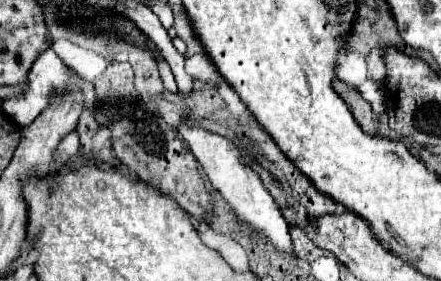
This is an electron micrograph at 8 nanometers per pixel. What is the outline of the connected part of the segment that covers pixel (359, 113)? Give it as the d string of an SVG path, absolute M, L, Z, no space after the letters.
M334 79L332 87L346 101L346 105L350 107L354 119L362 127L362 131L368 133L368 135L376 135L376 131L378 131L378 115L372 111L370 103L364 101L354 87L350 87L348 83L342 83L340 79Z

